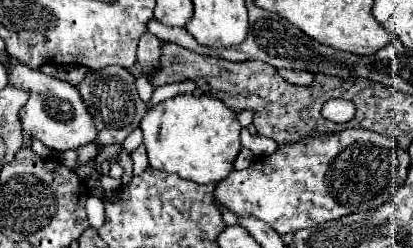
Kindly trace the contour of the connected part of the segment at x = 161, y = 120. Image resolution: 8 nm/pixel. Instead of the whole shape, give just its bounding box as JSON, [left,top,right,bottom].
[141,95,241,185]

